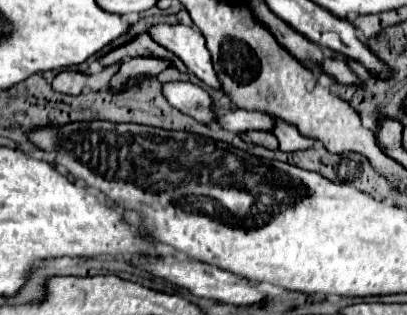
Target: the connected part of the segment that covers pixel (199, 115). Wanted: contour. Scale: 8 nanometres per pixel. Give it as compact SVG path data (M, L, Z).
M171 81L163 85L163 93L165 93L165 99L169 99L169 105L179 109L181 113L193 117L195 121L203 121L207 125L213 123L215 113L211 111L211 99L201 87L189 81L187 83Z

